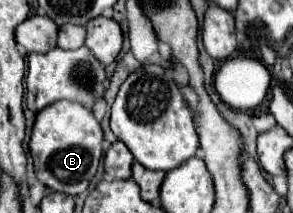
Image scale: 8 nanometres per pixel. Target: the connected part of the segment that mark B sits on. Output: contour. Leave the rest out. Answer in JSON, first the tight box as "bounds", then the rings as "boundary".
{"bounds":[28,100,102,196],"boundary":[[[58,100],[58,104],[48,104],[38,112],[28,148],[34,158],[36,176],[42,184],[56,192],[78,196],[88,188],[98,170],[102,158],[102,128],[90,108],[70,100]]]}

